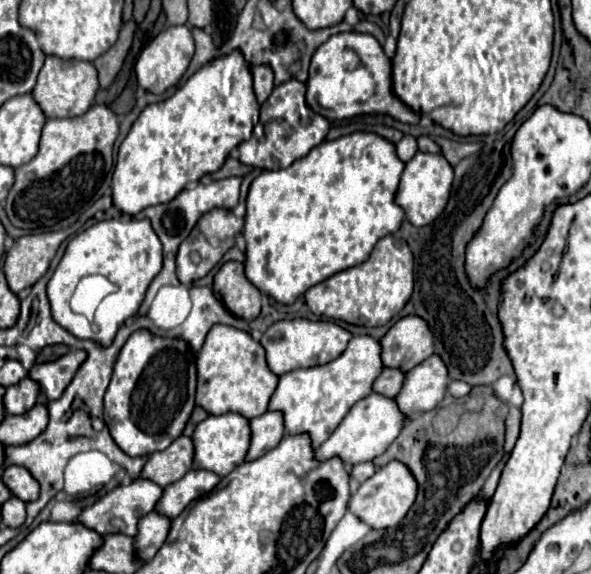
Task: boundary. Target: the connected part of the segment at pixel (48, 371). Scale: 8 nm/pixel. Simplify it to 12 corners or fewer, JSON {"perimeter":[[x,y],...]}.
{"perimeter":[[78,349],[34,367],[50,401],[60,399],[88,353]]}

